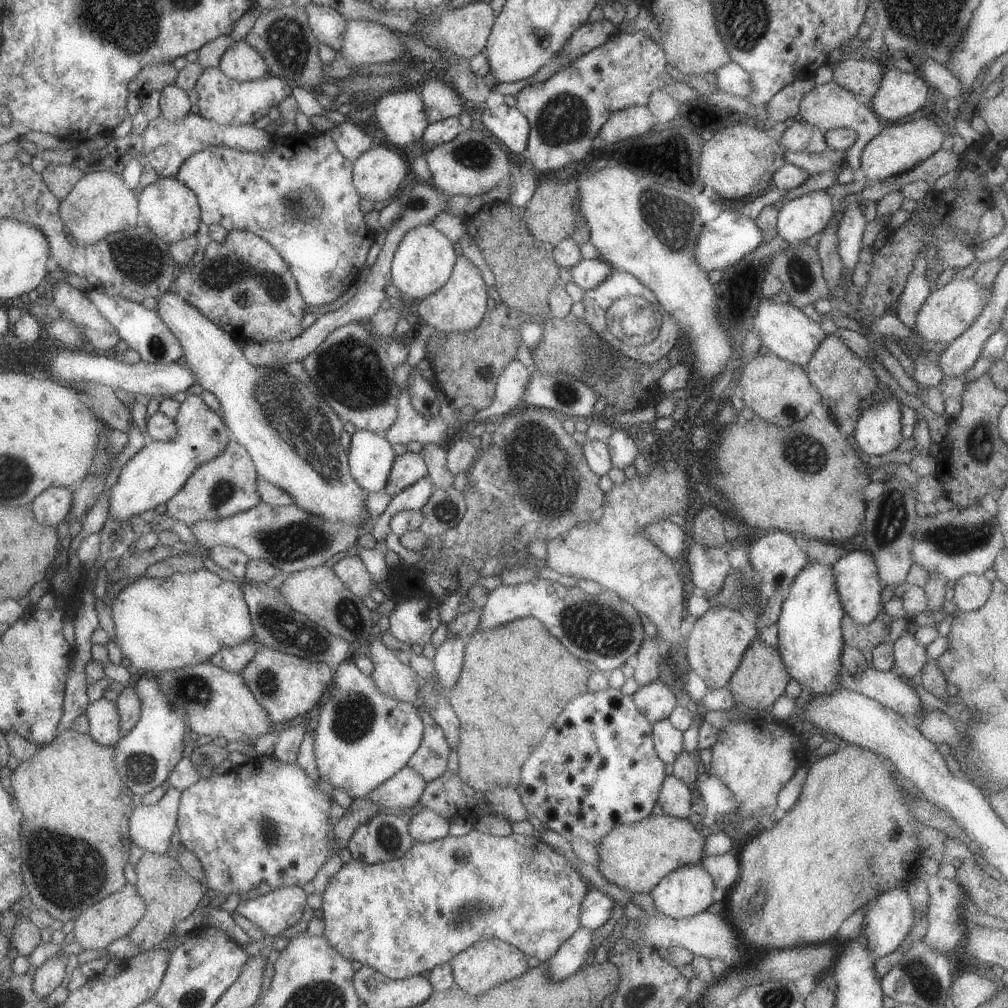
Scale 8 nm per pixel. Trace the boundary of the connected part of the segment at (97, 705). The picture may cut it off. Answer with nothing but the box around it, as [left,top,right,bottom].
[86,697,121,745]

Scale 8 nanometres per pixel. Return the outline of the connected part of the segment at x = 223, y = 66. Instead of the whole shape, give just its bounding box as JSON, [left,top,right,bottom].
[217,40,269,82]

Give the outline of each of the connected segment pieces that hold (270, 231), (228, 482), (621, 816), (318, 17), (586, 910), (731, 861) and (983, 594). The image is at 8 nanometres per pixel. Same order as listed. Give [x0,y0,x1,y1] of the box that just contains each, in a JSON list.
[[173,133,375,306],[164,438,260,527],[515,687,664,844],[304,2,347,55],[580,886,613,931],[700,850,740,895],[952,574,992,611]]

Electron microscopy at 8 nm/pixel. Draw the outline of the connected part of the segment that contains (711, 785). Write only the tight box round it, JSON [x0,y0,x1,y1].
[696,772,738,821]

